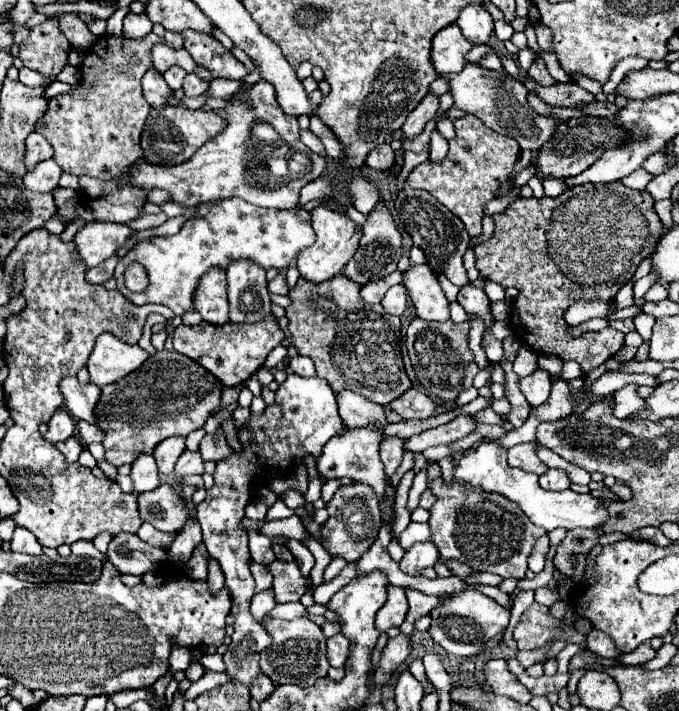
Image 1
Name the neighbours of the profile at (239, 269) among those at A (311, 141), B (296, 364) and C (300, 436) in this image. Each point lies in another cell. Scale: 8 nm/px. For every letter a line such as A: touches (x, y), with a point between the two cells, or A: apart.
A: apart
B: apart
C: apart

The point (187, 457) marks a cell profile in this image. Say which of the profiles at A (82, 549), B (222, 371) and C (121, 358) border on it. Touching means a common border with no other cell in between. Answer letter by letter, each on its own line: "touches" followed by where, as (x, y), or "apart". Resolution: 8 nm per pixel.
A: apart
B: apart
C: apart

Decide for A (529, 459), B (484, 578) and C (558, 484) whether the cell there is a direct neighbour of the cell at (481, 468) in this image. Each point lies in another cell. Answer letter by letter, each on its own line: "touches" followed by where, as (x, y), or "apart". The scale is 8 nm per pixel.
A: touches (518, 467)
B: apart
C: touches (549, 489)

